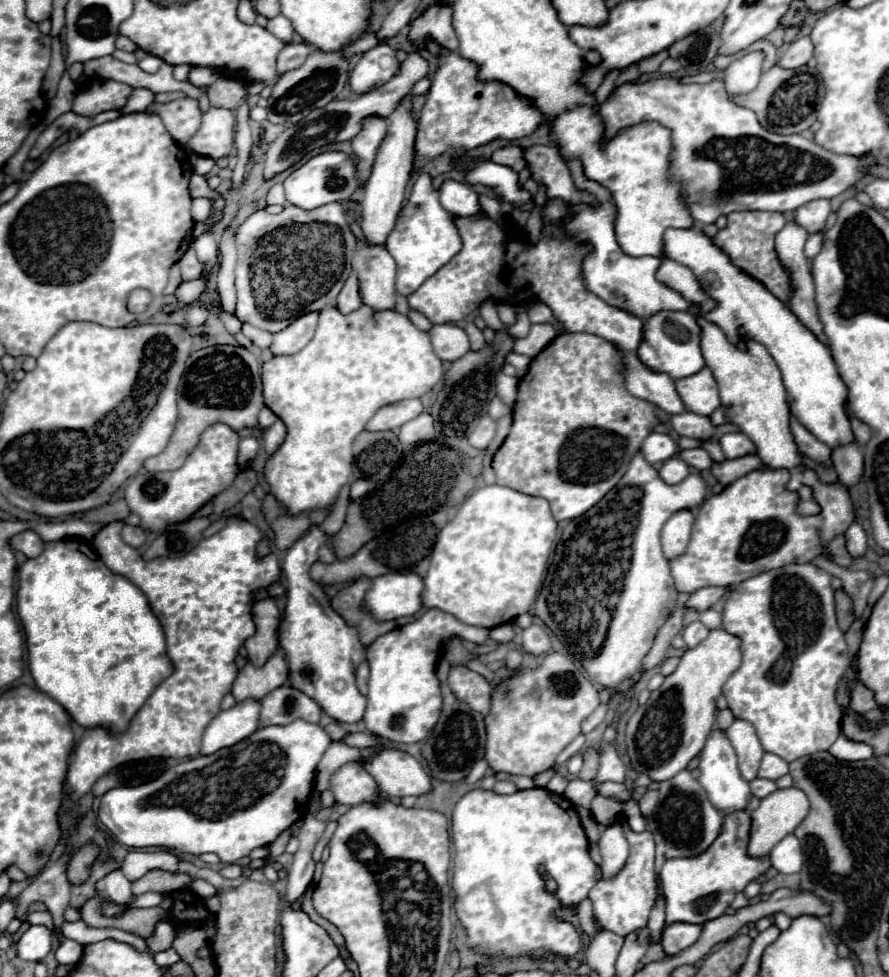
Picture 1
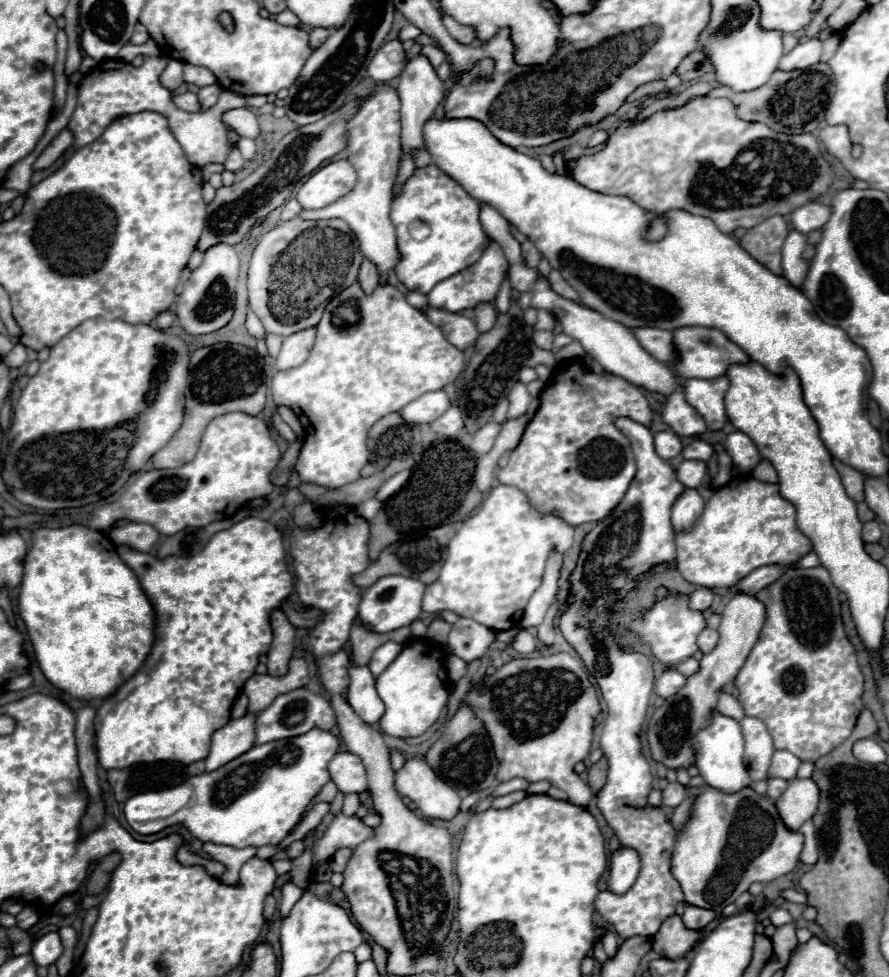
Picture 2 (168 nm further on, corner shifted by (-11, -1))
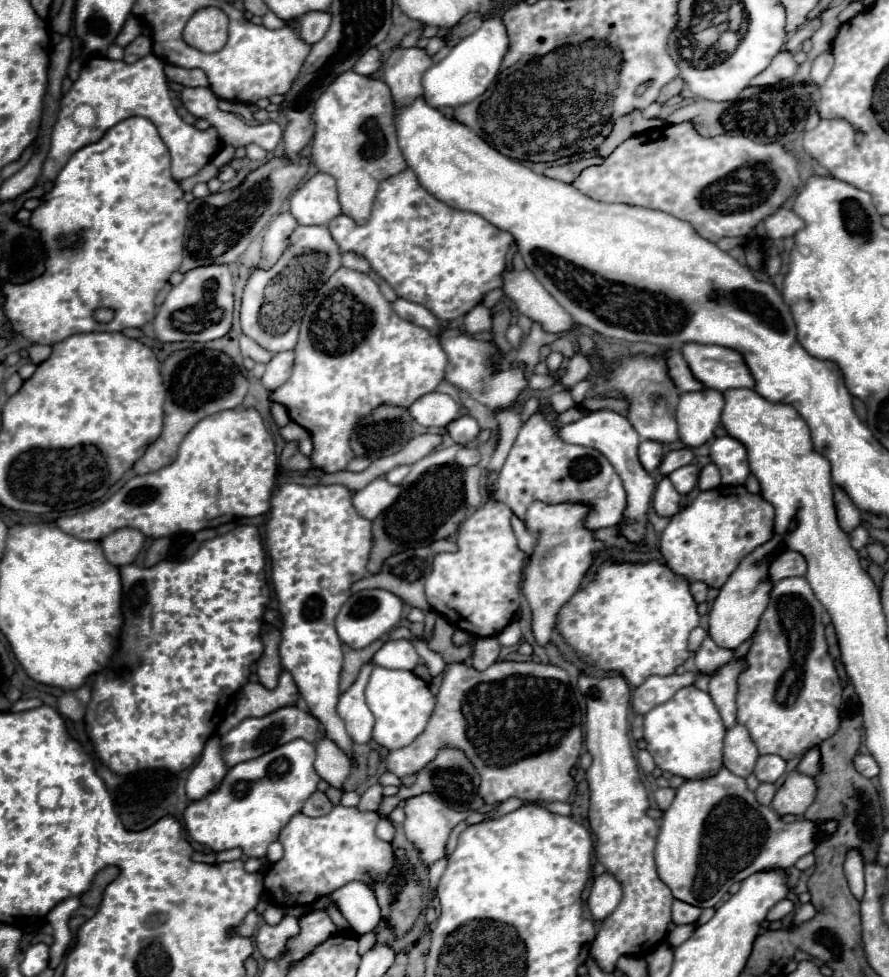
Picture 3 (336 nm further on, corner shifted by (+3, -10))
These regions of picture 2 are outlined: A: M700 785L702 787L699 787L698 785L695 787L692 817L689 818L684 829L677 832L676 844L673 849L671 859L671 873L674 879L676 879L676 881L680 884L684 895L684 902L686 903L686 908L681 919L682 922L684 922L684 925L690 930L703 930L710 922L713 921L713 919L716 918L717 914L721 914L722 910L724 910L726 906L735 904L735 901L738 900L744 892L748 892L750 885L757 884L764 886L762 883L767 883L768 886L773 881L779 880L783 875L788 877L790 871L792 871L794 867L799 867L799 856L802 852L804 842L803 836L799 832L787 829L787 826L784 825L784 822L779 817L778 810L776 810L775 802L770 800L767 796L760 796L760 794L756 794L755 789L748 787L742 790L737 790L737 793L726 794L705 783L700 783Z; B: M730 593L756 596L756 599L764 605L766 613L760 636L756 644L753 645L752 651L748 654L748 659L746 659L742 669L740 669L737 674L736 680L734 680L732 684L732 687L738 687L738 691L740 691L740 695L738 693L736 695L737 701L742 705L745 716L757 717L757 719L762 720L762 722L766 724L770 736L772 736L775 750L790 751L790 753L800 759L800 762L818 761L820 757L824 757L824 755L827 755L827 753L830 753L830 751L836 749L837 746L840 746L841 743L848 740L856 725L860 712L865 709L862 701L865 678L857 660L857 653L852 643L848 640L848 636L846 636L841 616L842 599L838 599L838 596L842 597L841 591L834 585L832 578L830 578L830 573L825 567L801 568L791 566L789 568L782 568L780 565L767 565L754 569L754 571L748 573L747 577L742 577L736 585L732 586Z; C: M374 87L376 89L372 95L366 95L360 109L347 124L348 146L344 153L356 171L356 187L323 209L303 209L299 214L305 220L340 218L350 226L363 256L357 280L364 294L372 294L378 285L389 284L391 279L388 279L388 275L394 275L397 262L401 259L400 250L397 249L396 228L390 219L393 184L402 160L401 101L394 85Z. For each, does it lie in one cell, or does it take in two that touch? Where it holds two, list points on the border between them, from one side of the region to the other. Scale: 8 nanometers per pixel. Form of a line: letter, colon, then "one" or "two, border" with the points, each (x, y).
A: two, border (686, 904), (710, 908), (717, 913)
B: two, border (785, 568), (775, 580), (762, 588), (756, 595)
C: two, border (363, 258), (366, 258), (375, 266), (378, 274), (377, 282), (379, 284)

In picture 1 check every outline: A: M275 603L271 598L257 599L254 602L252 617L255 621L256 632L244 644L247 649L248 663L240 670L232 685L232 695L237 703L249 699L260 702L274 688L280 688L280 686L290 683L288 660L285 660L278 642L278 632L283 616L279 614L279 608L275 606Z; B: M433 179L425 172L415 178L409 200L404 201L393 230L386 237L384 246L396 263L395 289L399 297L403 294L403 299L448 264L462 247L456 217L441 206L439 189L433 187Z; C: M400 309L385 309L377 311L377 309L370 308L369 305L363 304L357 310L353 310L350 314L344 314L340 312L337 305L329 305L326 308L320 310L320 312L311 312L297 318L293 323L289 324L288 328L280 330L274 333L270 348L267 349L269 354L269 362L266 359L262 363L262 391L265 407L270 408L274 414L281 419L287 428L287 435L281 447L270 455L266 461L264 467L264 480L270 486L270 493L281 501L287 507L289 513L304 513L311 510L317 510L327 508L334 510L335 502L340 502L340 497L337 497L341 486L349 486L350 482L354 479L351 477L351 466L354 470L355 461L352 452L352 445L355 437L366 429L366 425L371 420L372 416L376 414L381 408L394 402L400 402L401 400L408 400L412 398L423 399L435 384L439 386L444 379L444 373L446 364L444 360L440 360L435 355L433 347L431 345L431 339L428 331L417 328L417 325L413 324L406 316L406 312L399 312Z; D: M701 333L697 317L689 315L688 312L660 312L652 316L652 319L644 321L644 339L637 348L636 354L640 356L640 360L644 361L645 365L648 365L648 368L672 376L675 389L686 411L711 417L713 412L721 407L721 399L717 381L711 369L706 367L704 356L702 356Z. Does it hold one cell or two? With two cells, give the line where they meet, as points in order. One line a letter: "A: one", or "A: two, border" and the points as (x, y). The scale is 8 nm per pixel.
A: two, border (279, 650), (276, 650), (262, 666), (257, 667), (248, 663)
B: one
C: two, border (319, 313), (313, 334), (303, 347), (290, 355), (269, 356)
D: two, border (705, 367), (703, 366), (690, 375), (673, 380)

